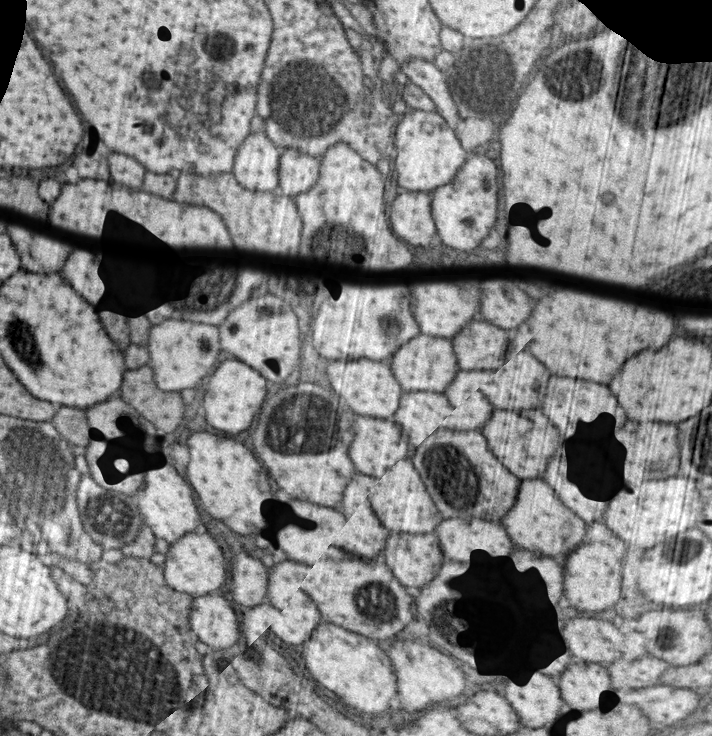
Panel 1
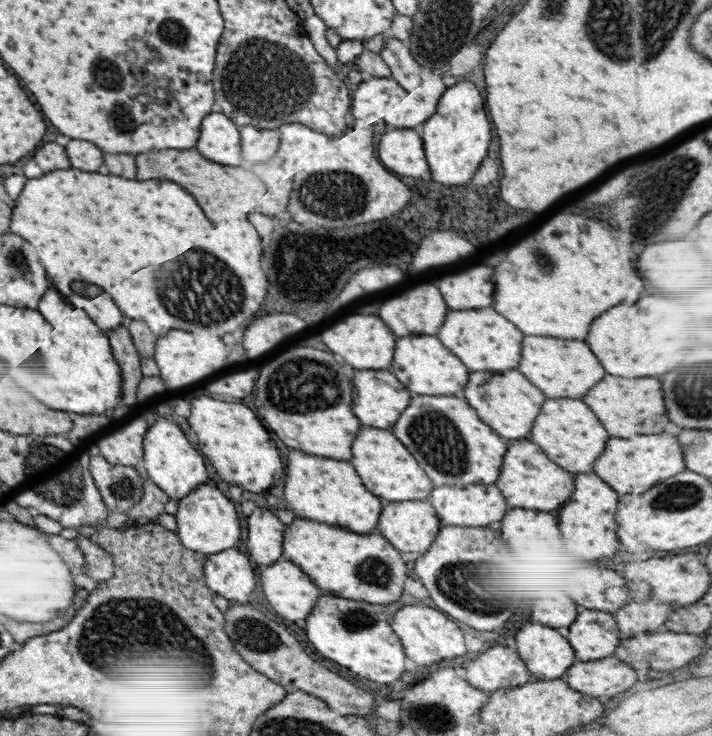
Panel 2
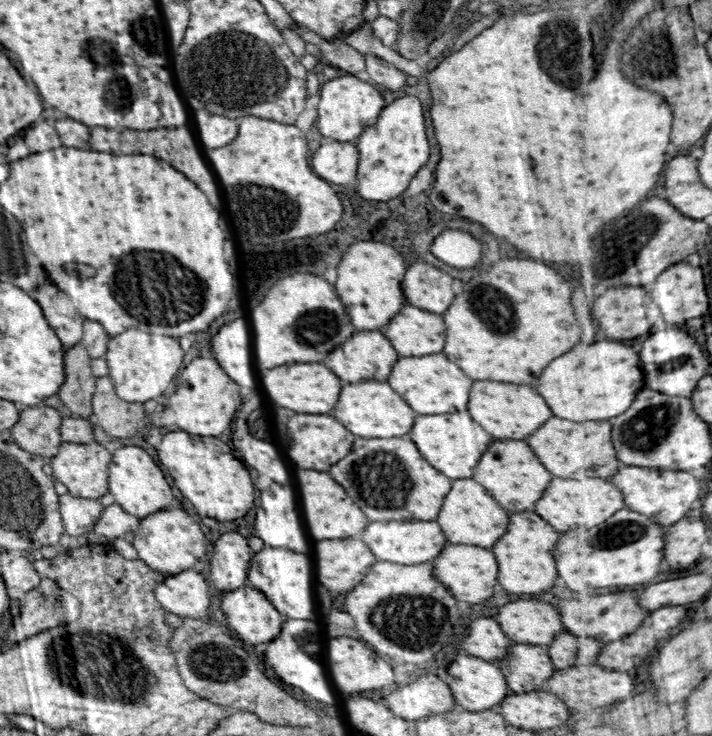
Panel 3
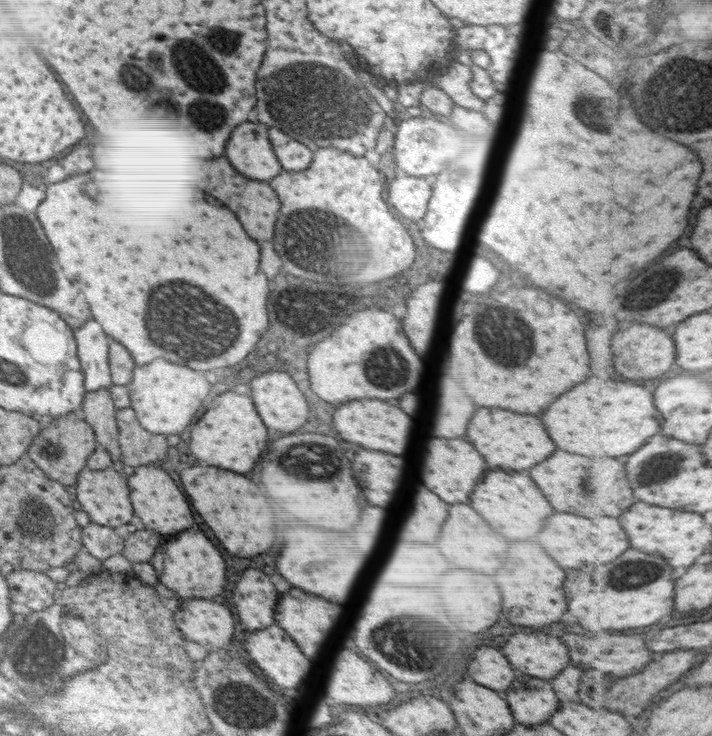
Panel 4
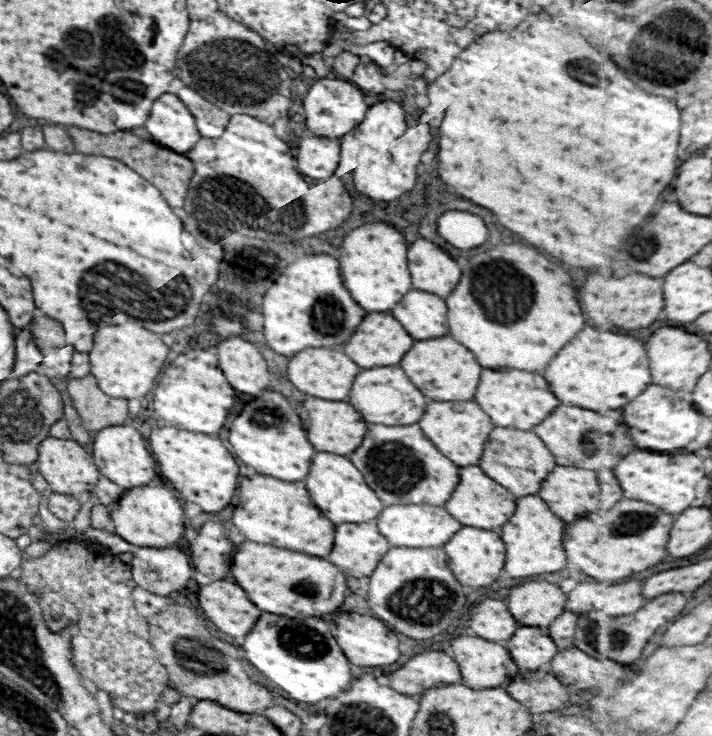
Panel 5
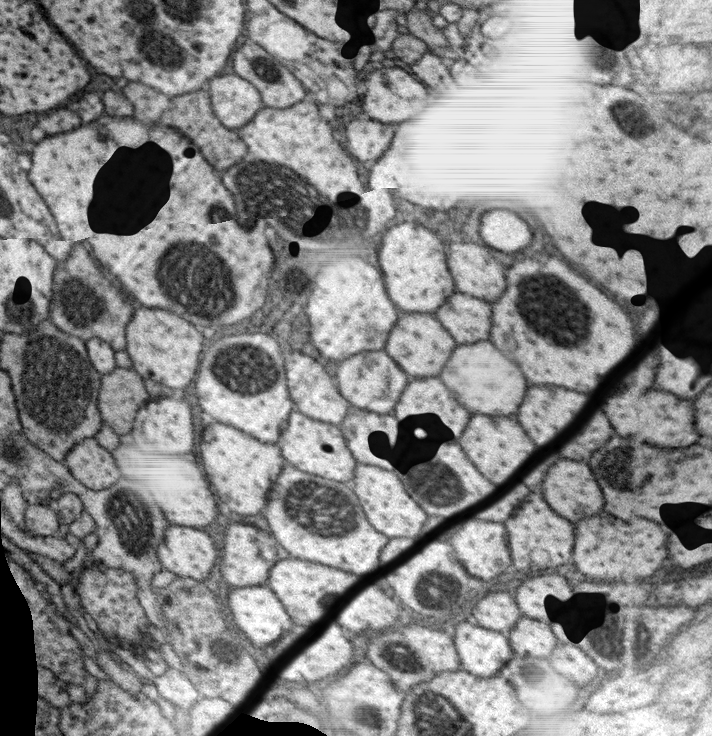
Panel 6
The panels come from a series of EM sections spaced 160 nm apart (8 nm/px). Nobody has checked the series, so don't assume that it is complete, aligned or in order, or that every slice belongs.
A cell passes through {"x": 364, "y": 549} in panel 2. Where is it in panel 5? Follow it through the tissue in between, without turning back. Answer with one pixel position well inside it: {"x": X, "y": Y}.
{"x": 284, "y": 583}

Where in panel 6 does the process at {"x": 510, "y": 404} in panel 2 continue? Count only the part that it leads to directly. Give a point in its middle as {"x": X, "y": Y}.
{"x": 498, "y": 448}

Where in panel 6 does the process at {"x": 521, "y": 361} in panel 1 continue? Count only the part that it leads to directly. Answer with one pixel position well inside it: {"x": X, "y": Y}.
{"x": 485, "y": 381}

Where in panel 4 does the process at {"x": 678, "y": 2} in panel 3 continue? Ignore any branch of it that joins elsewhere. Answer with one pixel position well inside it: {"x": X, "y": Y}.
{"x": 703, "y": 22}

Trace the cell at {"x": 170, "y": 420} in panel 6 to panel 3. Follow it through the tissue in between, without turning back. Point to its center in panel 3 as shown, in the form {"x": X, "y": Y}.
{"x": 138, "y": 486}

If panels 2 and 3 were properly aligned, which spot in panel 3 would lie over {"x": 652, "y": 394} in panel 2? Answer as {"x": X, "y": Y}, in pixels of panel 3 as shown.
{"x": 603, "y": 437}

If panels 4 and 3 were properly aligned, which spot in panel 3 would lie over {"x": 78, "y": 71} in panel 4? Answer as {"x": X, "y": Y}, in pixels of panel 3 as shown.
{"x": 32, "y": 46}

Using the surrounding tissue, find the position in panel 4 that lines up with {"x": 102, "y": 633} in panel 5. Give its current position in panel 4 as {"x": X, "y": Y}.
{"x": 131, "y": 670}

